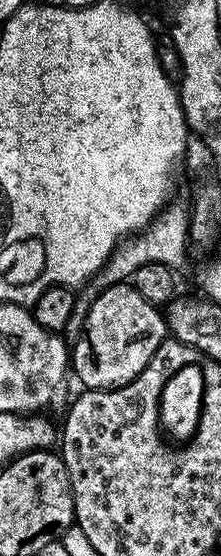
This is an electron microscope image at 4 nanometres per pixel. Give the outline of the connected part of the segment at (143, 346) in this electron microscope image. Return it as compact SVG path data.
M130 281L119 282L115 286L106 286L104 290L98 291L94 295L95 299L90 299L87 307L87 315L83 321L83 326L77 331L79 338L73 342L73 349L69 354L69 366L79 377L80 387L89 390L115 390L118 386L124 386L133 381L140 372L149 364L153 352L168 337L167 320L164 311L158 306L149 304L141 292L137 292Z

